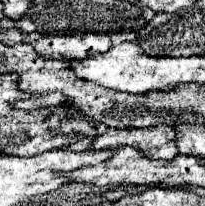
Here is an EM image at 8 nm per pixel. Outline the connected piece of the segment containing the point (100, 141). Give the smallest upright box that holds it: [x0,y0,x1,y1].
[92,125,178,159]

